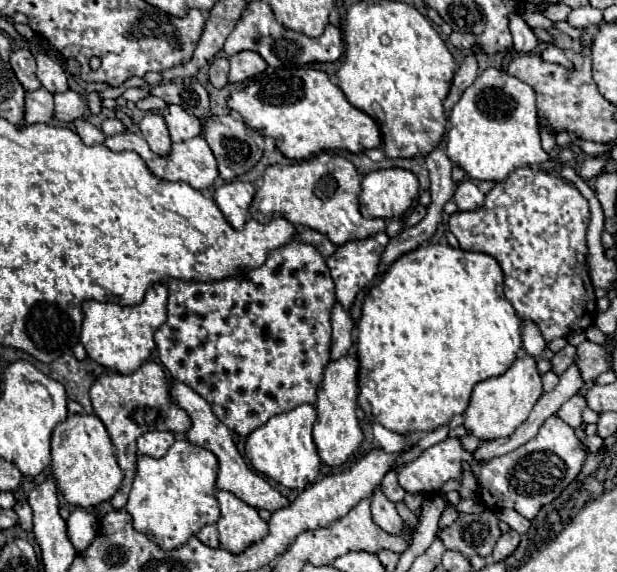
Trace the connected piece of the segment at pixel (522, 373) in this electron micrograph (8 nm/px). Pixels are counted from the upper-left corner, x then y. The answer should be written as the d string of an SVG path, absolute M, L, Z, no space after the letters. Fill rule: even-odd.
M525 354L517 358L505 374L483 380L473 388L469 408L465 410L465 428L469 428L473 436L483 440L511 436L517 430L517 426L521 426L527 420L529 412L533 410L541 394L543 394L543 386L541 386L541 372L537 368L537 360Z

